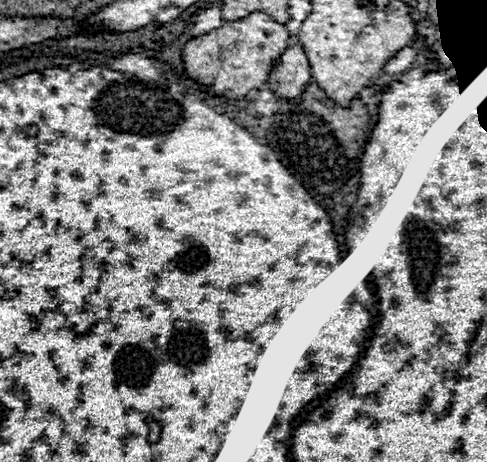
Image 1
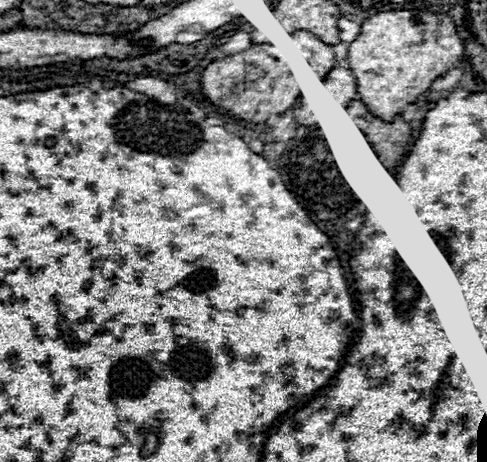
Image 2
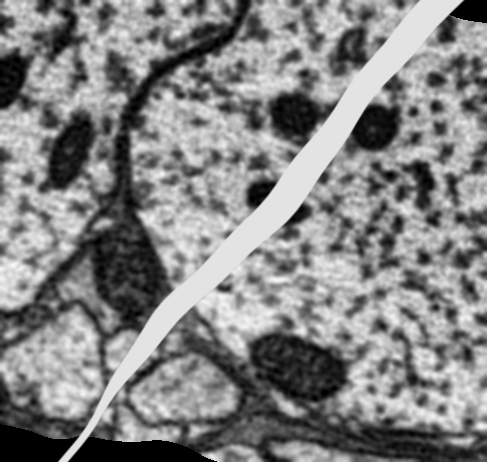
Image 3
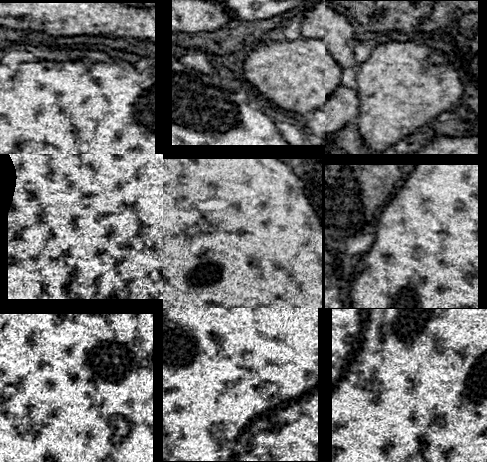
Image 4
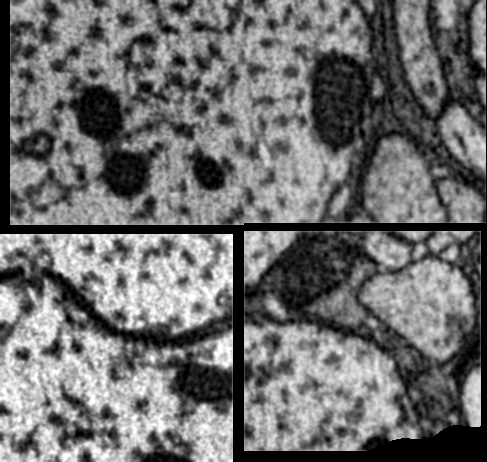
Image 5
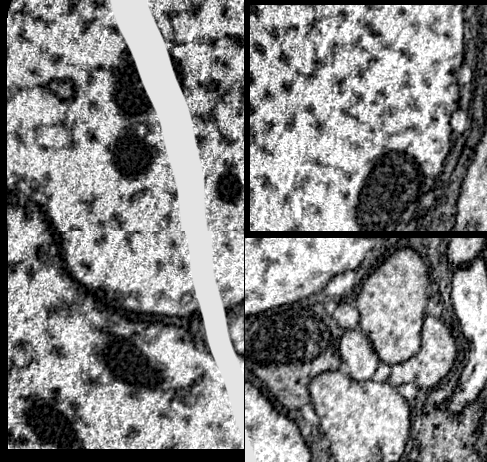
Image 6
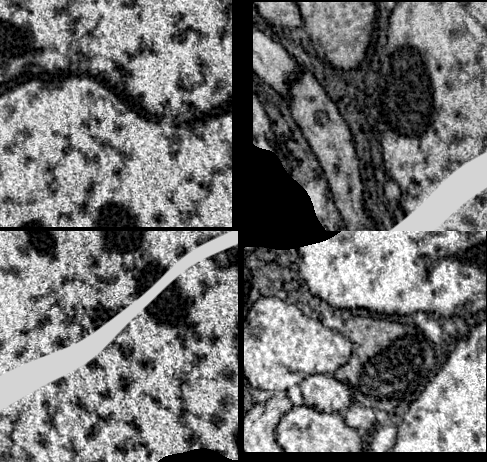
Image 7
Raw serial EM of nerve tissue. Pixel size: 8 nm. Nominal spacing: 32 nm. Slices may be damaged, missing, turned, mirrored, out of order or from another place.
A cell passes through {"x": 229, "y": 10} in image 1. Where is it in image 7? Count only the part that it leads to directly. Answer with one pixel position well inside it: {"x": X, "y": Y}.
{"x": 259, "y": 445}

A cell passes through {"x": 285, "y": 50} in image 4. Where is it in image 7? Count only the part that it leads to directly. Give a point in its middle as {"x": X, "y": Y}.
{"x": 339, "y": 11}

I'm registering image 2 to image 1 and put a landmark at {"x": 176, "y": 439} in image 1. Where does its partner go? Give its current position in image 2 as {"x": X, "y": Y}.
{"x": 172, "y": 451}

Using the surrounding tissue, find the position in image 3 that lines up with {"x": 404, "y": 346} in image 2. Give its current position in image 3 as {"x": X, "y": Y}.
{"x": 84, "y": 94}

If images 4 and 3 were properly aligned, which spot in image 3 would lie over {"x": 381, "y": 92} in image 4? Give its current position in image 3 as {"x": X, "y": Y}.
{"x": 78, "y": 366}

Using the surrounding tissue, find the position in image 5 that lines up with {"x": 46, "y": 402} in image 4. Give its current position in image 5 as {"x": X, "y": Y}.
{"x": 40, "y": 68}

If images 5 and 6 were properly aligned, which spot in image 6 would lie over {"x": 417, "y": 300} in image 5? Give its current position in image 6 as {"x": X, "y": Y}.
{"x": 360, "y": 415}

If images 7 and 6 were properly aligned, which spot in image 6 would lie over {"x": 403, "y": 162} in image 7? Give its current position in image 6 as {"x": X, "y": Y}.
{"x": 432, "y": 140}

